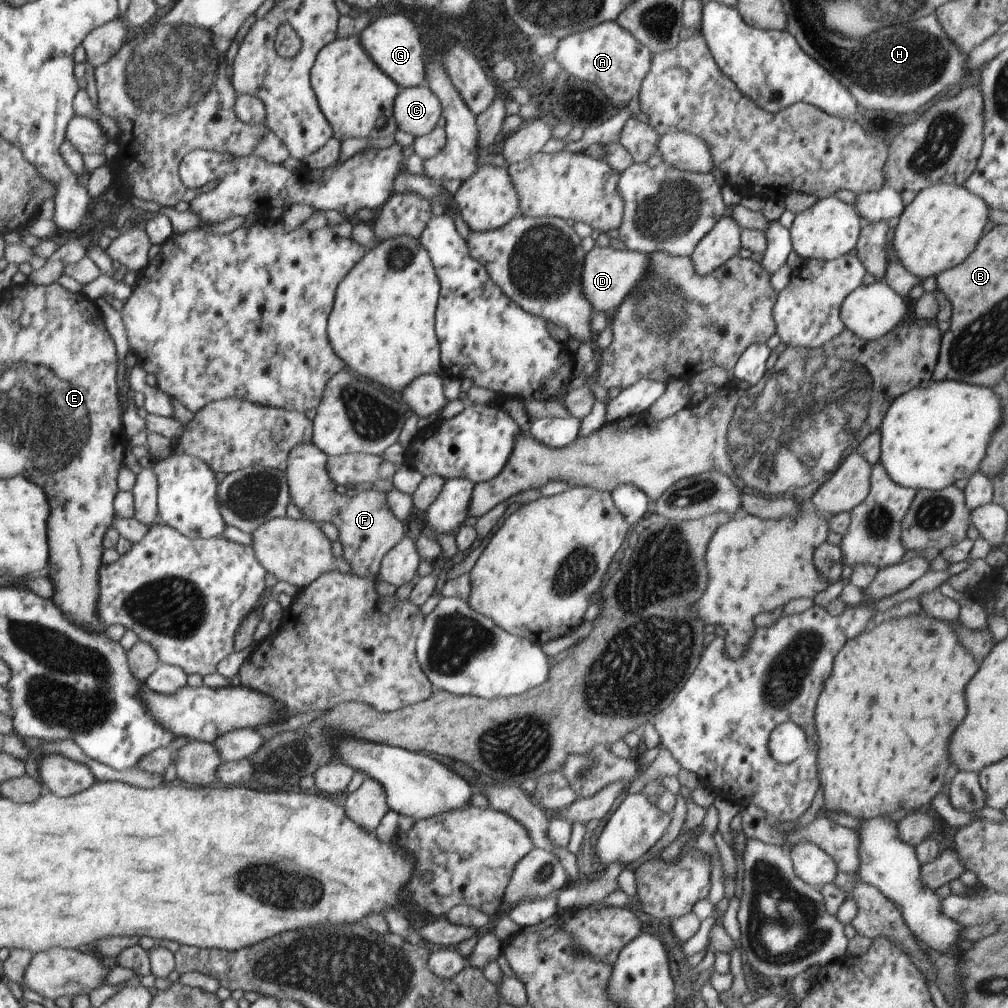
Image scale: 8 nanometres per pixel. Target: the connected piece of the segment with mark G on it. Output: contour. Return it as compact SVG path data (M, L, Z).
M406 14L380 16L360 32L360 41L368 56L400 88L412 88L425 83L424 49L420 31Z

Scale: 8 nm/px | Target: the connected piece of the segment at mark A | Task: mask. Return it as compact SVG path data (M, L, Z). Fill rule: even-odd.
M616 21L603 22L594 28L584 29L582 32L576 32L559 39L554 50L554 60L560 64L564 73L593 84L602 90L610 98L610 102L614 104L617 111L628 106L633 98L640 98L640 87L652 66L651 52L647 45L640 44L635 36L624 30Z

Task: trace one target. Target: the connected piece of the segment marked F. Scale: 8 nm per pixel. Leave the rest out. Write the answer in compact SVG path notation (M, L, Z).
M314 443L298 444L288 454L285 470L289 495L304 519L319 525L337 527L338 539L343 547L343 558L351 566L352 573L361 577L375 578L379 574L384 555L398 544L409 532L406 523L399 521L386 502L386 493L380 490L361 490L355 497L336 491L336 484L327 471L327 460Z

